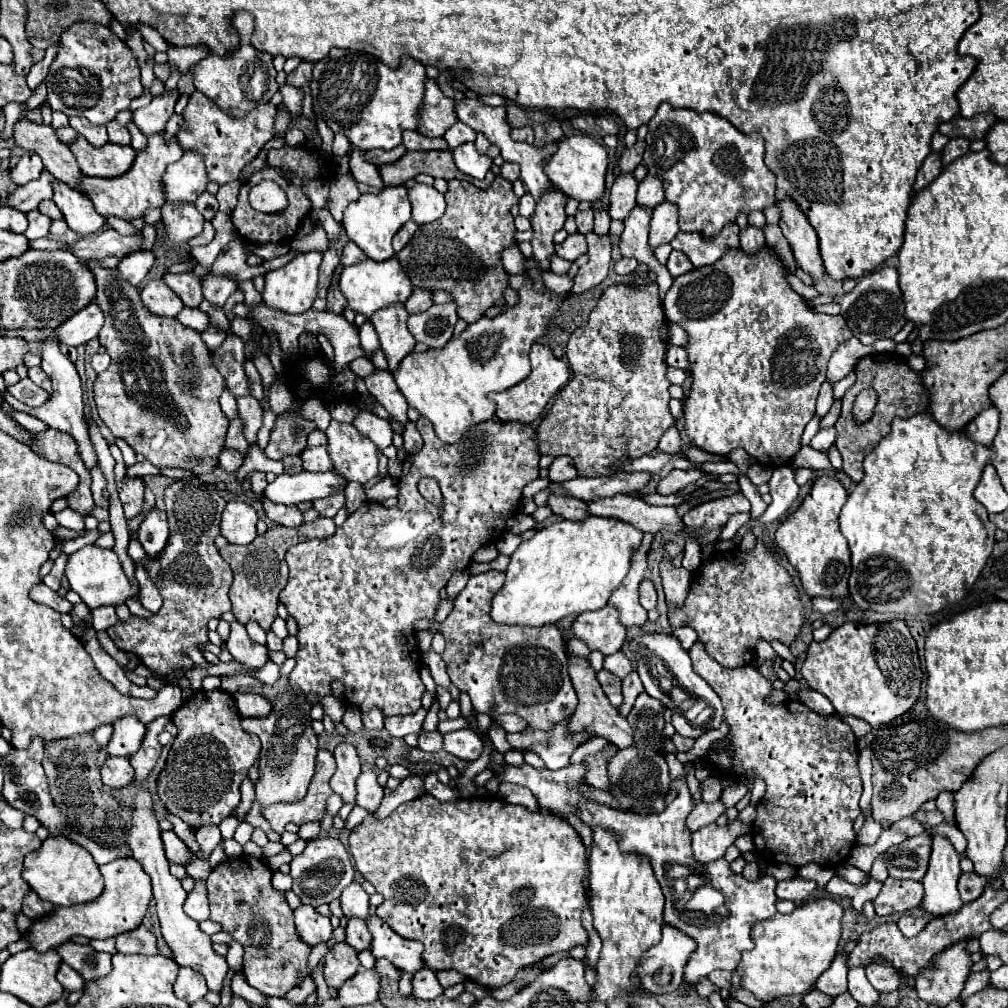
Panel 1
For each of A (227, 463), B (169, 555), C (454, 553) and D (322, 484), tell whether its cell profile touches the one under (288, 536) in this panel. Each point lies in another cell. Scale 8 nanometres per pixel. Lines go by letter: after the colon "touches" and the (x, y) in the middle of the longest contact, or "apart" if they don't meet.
A: apart
B: touches (232, 578)
C: touches (287, 565)
D: apart

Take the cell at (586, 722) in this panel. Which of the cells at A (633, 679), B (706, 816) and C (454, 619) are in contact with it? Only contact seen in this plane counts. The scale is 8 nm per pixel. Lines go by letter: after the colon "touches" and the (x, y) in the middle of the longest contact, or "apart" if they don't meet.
A: touches (620, 713)
B: apart
C: touches (572, 684)

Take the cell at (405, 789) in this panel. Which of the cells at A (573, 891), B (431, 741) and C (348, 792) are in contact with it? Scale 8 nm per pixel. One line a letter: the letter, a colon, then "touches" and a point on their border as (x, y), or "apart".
A: touches (398, 806)
B: apart
C: apart

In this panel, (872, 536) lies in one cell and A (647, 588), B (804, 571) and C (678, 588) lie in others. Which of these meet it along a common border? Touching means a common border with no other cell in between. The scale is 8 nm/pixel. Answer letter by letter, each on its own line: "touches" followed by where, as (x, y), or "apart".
A: apart
B: touches (847, 544)
C: apart

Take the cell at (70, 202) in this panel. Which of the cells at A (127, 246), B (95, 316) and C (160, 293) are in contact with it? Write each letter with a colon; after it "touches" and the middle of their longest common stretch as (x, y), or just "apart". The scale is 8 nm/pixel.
A: touches (90, 233)
B: apart
C: apart

